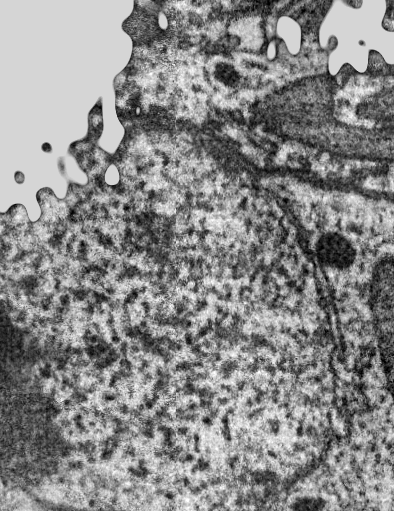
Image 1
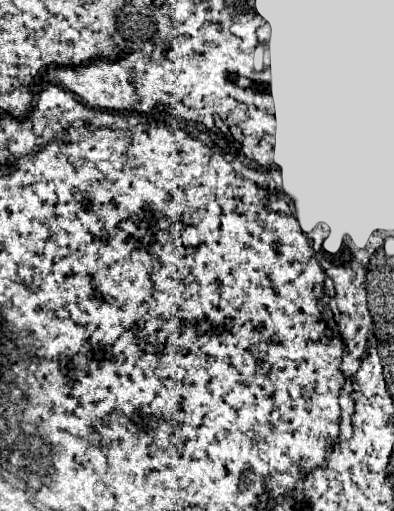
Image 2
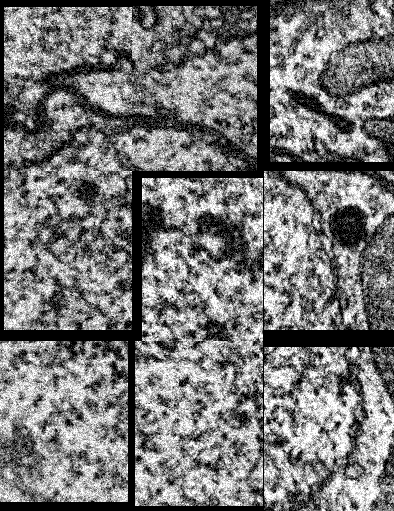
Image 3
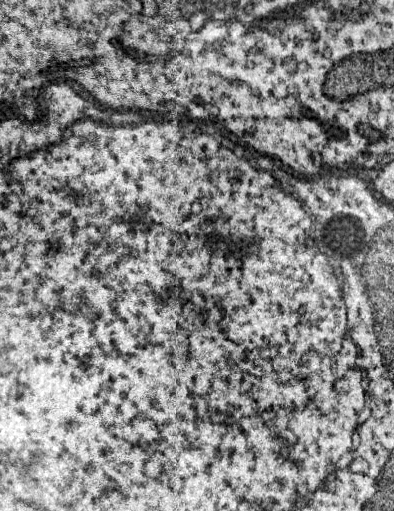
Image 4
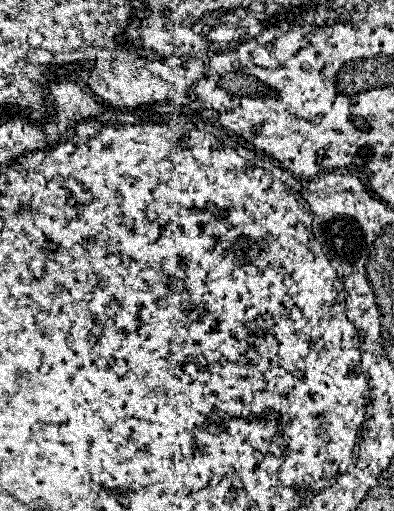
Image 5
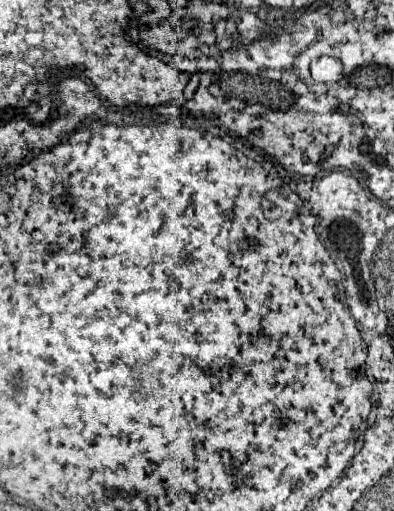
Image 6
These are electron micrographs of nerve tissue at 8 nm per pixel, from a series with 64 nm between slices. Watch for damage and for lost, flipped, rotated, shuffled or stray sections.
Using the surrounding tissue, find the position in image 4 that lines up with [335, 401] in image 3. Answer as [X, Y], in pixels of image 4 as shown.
[336, 396]

